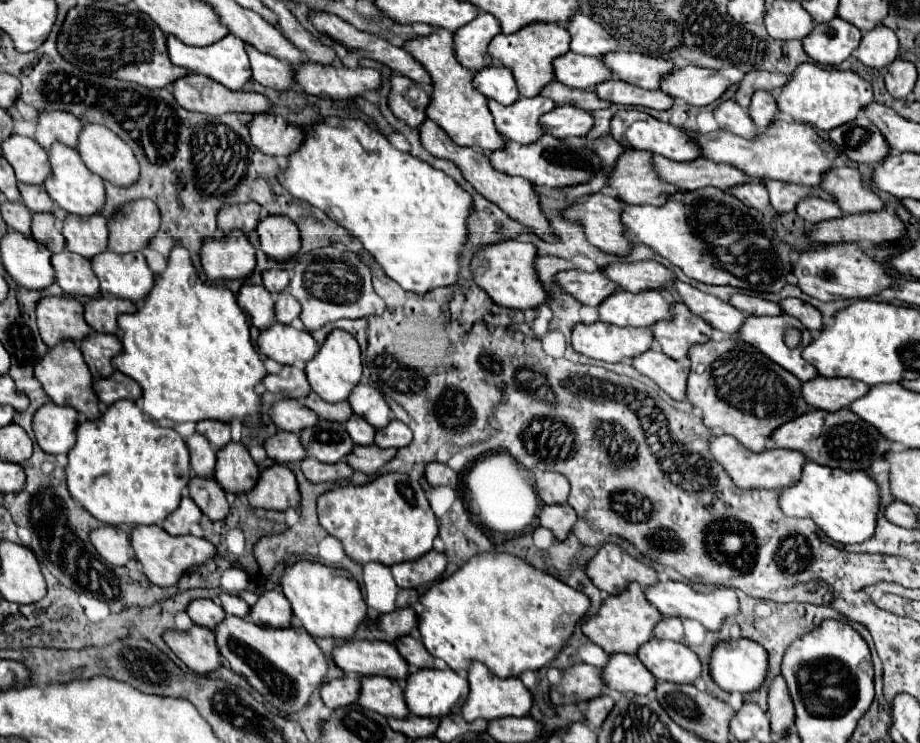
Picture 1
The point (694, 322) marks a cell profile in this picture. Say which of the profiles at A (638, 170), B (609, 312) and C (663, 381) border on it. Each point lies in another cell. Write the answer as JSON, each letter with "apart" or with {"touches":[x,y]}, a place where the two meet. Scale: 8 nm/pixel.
{"A":"apart","B":{"touches":[666,320]},"C":{"touches":[669,355]}}

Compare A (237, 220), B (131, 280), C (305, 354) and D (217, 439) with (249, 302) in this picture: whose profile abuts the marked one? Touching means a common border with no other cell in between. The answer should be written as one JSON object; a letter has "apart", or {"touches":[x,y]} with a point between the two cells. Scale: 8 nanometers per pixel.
{"A":"apart","B":"apart","C":{"touches":[268,326]},"D":"apart"}

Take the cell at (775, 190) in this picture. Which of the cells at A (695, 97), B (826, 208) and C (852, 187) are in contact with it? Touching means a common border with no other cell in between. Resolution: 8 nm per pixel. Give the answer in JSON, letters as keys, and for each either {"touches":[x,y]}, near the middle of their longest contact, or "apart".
{"A":"apart","B":{"touches":[814,196]},"C":{"touches":[828,192]}}

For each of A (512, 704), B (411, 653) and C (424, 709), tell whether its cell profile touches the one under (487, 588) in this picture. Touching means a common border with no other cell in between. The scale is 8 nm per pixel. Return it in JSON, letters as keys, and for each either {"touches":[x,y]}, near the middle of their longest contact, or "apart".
{"A":{"touches":[489,670]},"B":{"touches":[424,646]},"C":{"touches":[456,671]}}

